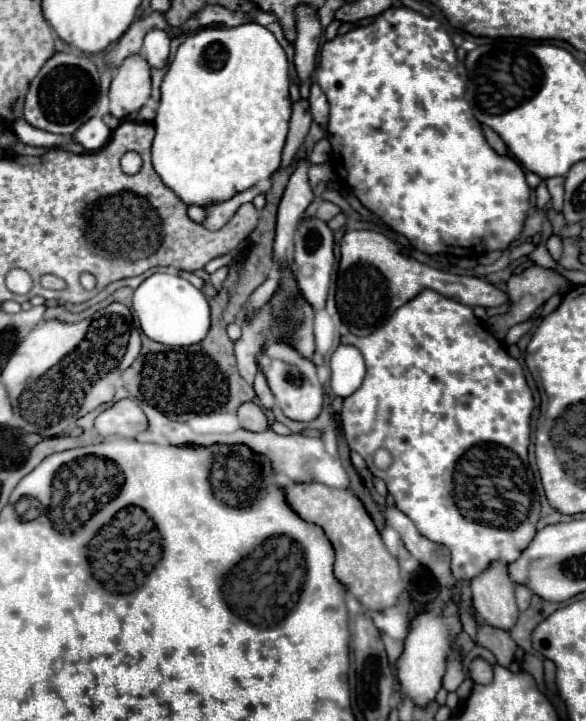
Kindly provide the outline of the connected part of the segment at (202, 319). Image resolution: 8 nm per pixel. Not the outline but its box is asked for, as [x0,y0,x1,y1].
[133,273,209,347]

